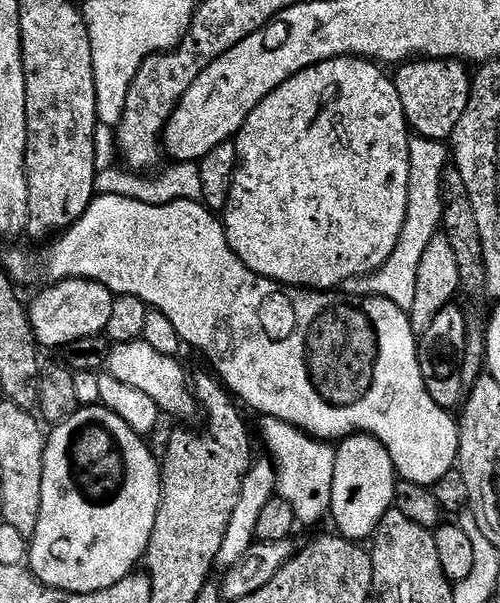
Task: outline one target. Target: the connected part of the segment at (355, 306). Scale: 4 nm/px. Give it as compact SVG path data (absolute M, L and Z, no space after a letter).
M97 194L86 213L72 227L59 232L51 240L52 248L48 251L48 260L44 263L44 271L49 280L62 279L92 279L96 283L106 285L113 296L133 295L148 304L149 308L166 313L178 329L181 344L193 347L196 351L204 351L206 358L212 362L211 370L215 372L221 383L241 404L249 403L261 416L269 415L281 419L283 423L294 425L299 431L305 431L313 439L321 441L339 441L349 435L372 435L382 443L390 453L396 466L396 474L401 480L414 482L420 486L431 488L446 473L457 466L459 457L460 429L455 418L452 419L445 408L439 407L430 397L426 389L426 381L422 381L420 368L420 353L418 350L418 335L412 330L409 312L403 311L394 301L382 297L364 297L363 295L346 295L339 290L314 291L302 287L287 287L285 283L276 283L273 279L262 277L251 271L230 249L228 239L224 235L223 222L213 212L204 206L203 202L194 200L176 200L172 204L148 205L130 197Z

